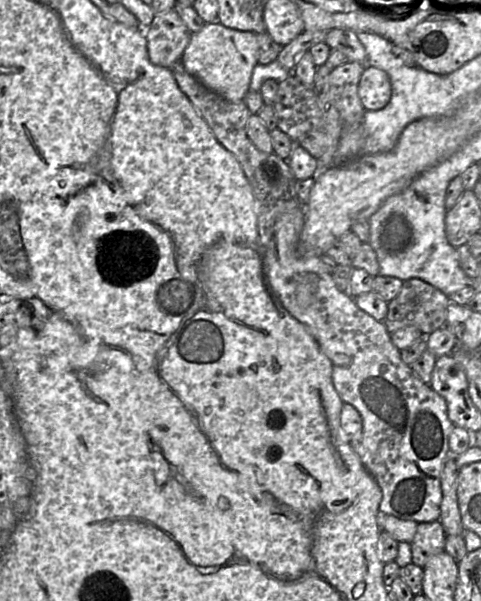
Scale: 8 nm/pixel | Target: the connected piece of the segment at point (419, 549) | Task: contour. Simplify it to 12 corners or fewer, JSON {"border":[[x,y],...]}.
{"border":[[440,521],[418,523],[411,545],[412,563],[424,567],[445,551]]}

